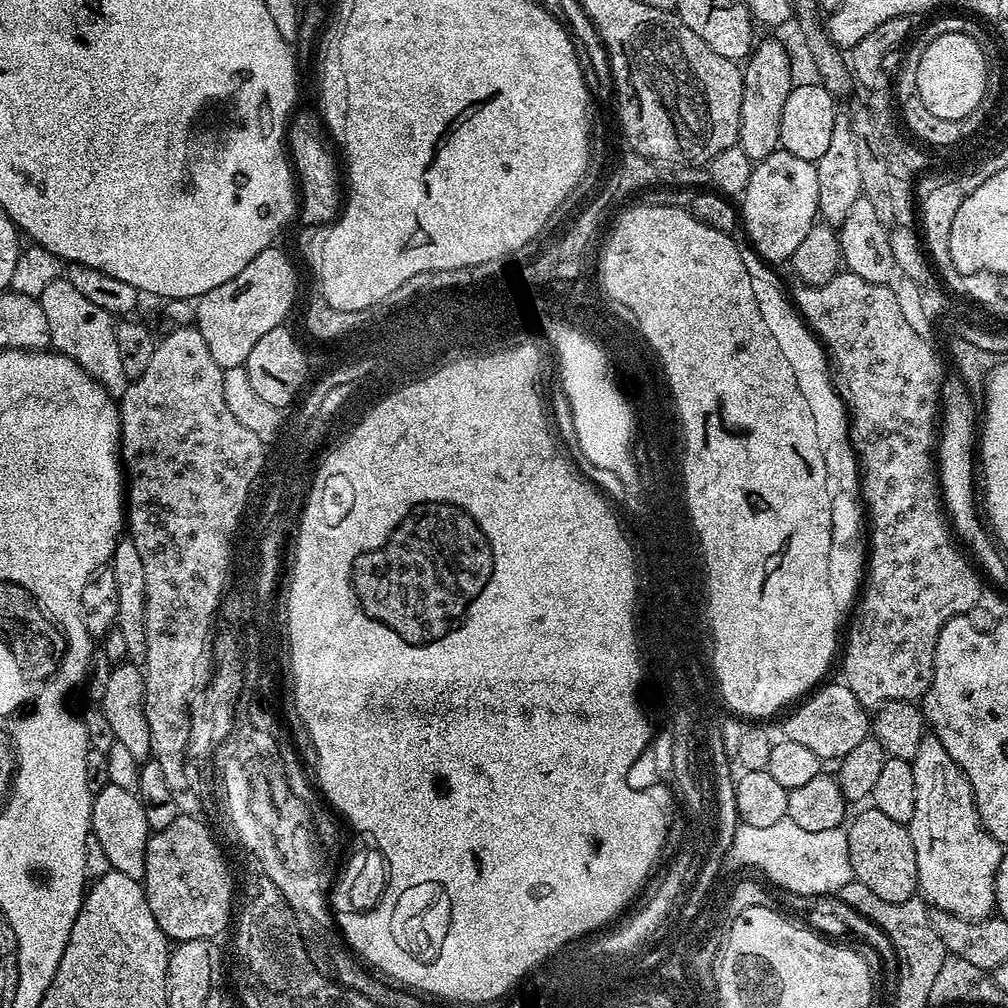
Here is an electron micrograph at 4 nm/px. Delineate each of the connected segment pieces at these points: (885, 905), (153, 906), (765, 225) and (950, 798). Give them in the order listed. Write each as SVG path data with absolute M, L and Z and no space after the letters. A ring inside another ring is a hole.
M855 878L846 882L846 886L842 886L838 895L842 902L846 902L846 906L858 910L858 914L862 914L867 920L874 922L874 926L882 929L886 938L890 938L895 951L910 950L908 966L918 966L914 970L922 972L922 978L924 978L922 980L922 1002L925 1002L928 989L936 979L946 955L942 938L938 938L932 925L929 905L920 898L913 898L906 902L886 902L883 898L878 898L878 894L874 894L874 890L870 890L862 881ZM914 950L918 950L918 952L914 952Z
M181 814L166 830L149 835L142 883L150 914L169 941L198 940L223 928L229 882L204 826L192 823L189 815Z
M783 150L755 161L742 203L742 228L748 231L747 243L769 265L788 262L818 220L820 207L815 163Z
M926 734L918 746L918 754L910 761L914 770L914 818L907 824L914 842L914 854L918 862L916 879L923 899L941 912L949 912L967 920L986 920L996 907L996 871L1005 849L982 826L974 802L974 794L966 774L956 765L954 758L946 754L946 746L938 742L935 734Z

